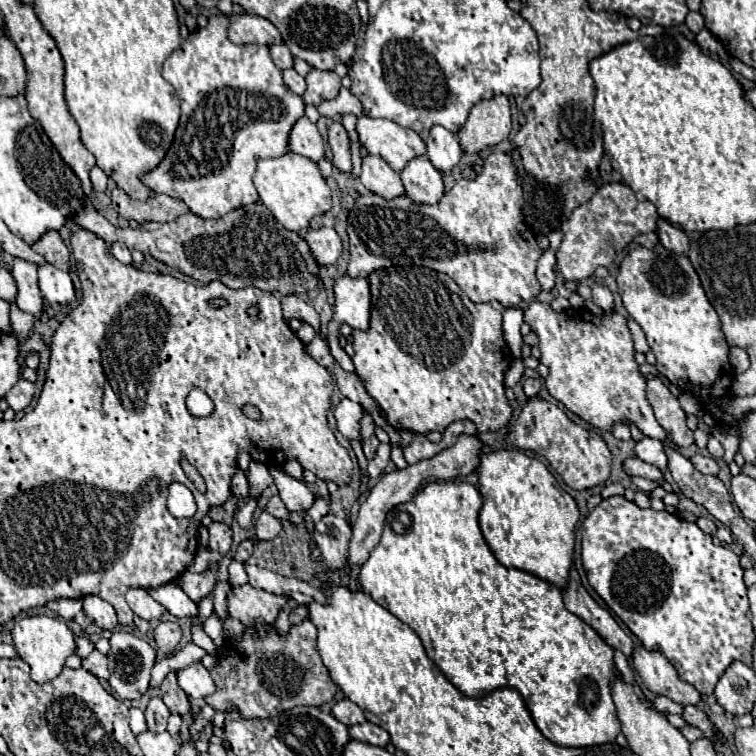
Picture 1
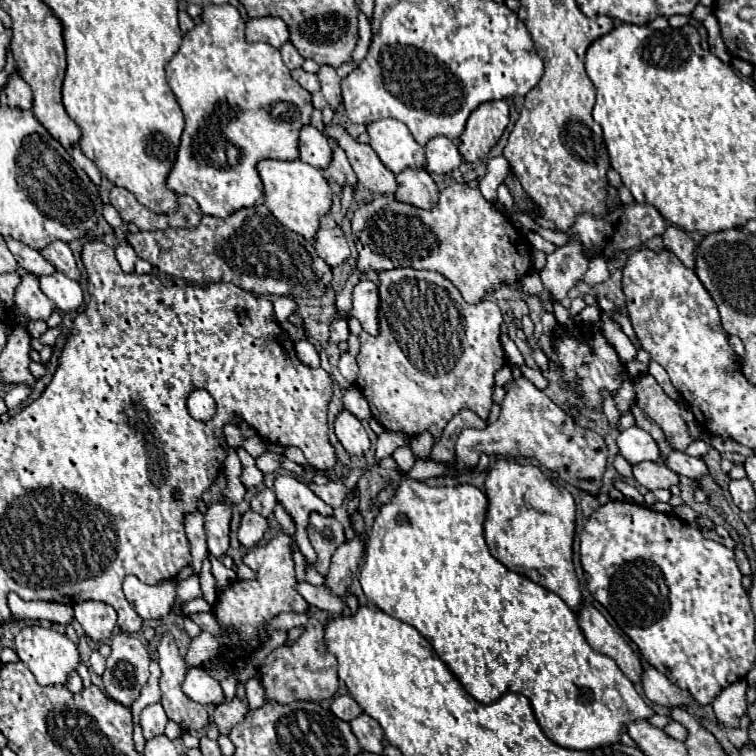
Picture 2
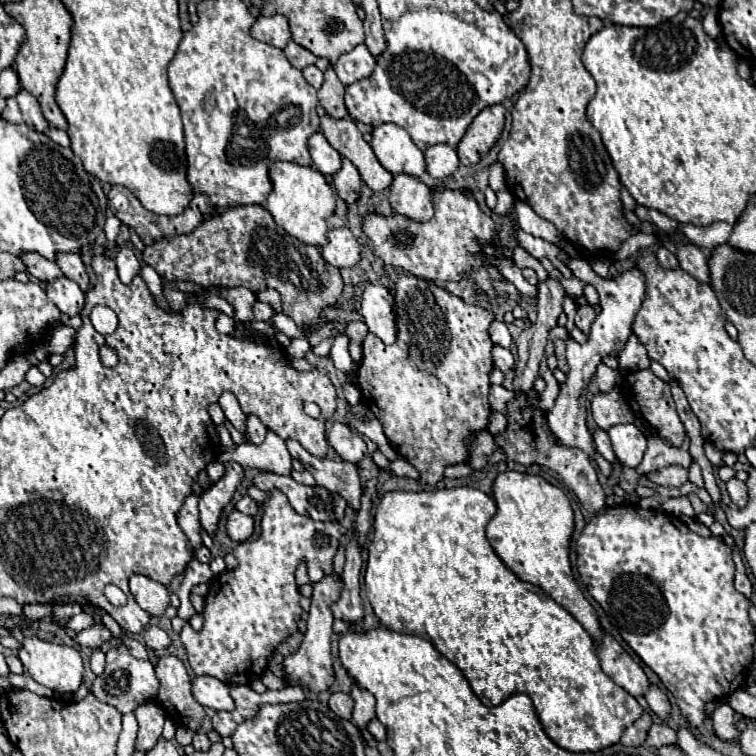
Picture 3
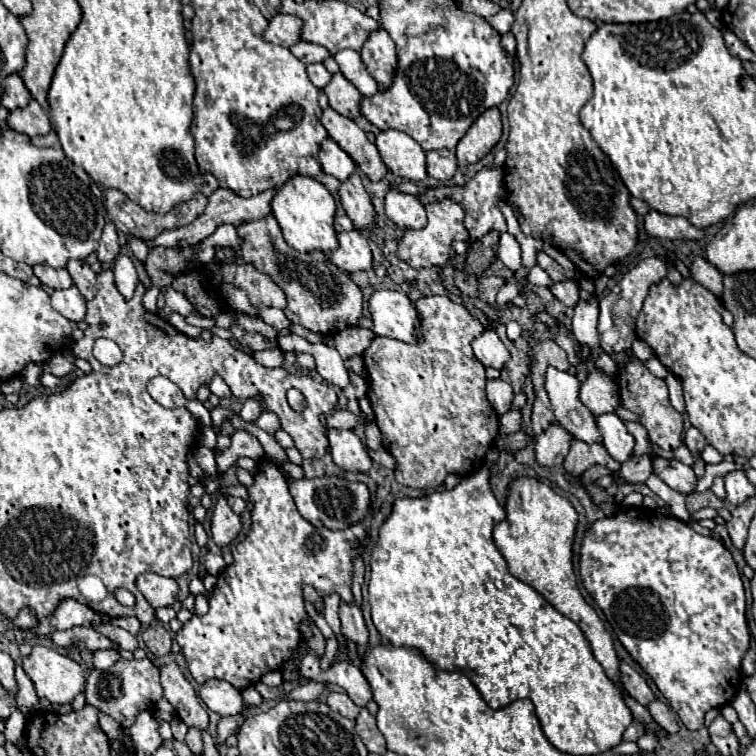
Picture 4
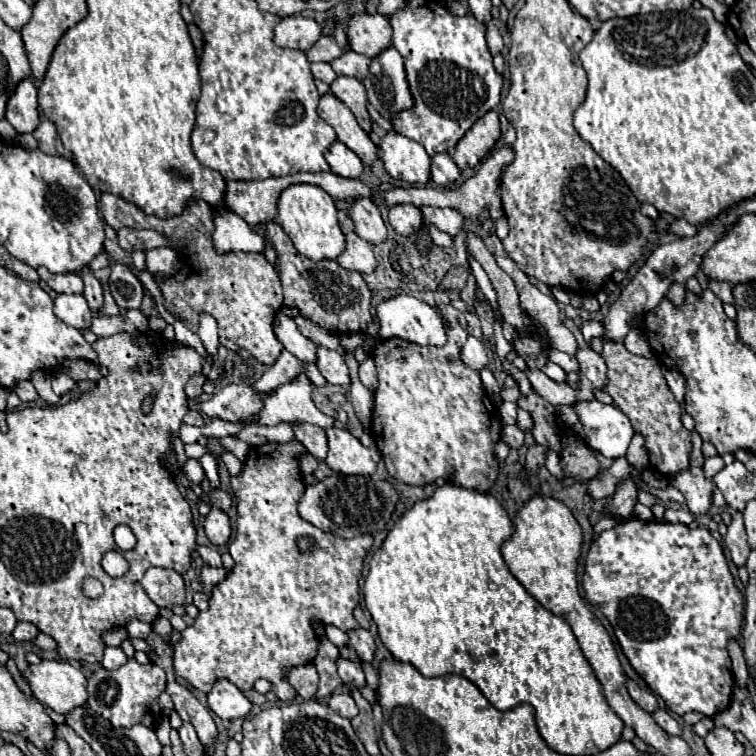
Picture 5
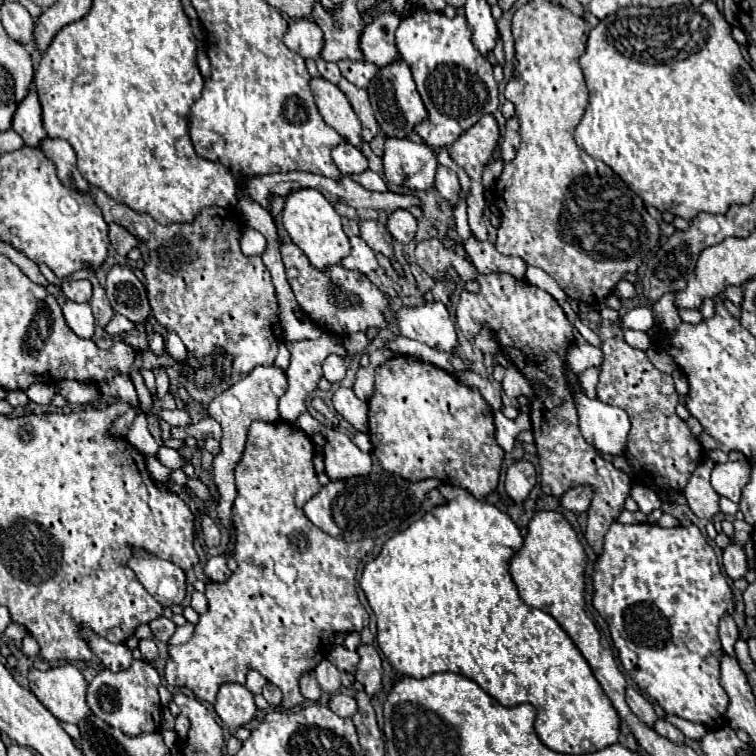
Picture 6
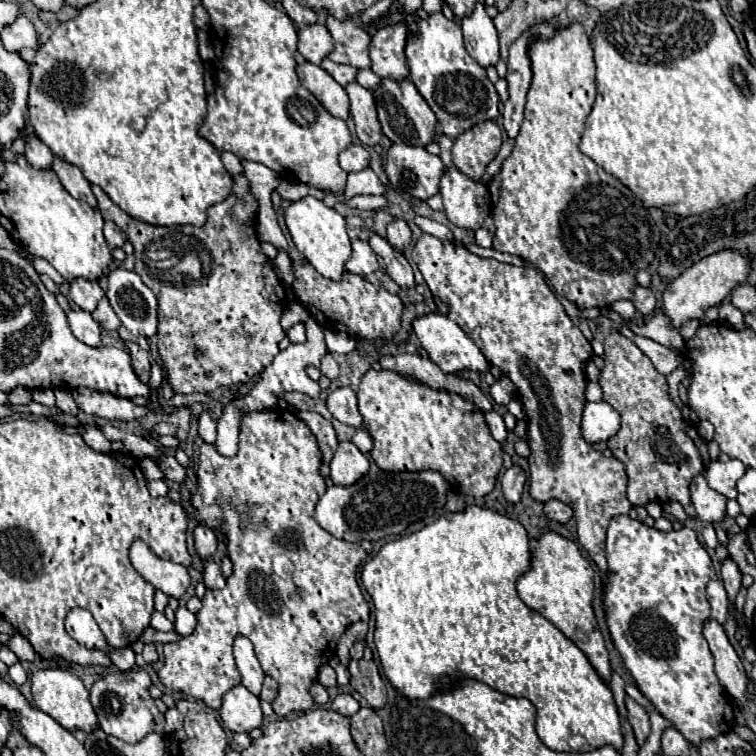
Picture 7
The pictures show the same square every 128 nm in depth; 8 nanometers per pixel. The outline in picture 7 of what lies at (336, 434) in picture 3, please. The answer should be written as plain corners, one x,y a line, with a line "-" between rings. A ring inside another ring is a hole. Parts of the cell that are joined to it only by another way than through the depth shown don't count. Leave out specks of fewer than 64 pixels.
348,440
338,444
338,450
330,462
330,478
334,484
348,486
354,484
368,472
368,458

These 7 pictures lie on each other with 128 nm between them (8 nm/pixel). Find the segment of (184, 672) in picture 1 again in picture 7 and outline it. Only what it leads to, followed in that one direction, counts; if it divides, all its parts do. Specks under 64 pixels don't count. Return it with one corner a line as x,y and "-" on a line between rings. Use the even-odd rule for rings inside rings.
238,684
224,694
220,718
224,726
232,732
250,732
254,728
260,728
264,714
260,710
258,696

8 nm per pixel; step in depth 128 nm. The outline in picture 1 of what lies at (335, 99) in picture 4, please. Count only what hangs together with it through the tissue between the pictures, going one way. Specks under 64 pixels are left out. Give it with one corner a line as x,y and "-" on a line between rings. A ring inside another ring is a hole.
312,68
306,76
306,92
304,102
306,104
318,104
320,100
332,100
338,96
338,90
342,88
340,78
334,72
322,72

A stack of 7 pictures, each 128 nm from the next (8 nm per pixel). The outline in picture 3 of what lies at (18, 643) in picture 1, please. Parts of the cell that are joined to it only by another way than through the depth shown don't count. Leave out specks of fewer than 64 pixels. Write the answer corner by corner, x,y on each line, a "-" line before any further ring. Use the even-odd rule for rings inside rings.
28,636
18,652
28,674
50,690
76,692
82,684
82,656
76,648

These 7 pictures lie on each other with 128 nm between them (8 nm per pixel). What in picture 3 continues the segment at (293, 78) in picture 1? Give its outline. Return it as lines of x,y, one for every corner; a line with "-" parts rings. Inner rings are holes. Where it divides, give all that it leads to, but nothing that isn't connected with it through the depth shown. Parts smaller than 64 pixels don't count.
306,66
304,70
302,70
302,74
304,74
304,78
306,78
306,82
308,84
312,84
316,90
322,86
322,80
324,80
324,74
316,68
316,66

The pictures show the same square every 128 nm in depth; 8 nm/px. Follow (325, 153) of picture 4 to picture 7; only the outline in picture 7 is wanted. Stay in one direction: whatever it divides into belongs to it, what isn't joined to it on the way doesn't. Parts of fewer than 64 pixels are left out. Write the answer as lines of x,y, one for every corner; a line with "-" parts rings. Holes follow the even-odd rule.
350,144
346,150
340,152
338,162
340,162
340,168
344,172
360,172
360,170
364,170
368,166
370,154
368,154
368,150
364,146

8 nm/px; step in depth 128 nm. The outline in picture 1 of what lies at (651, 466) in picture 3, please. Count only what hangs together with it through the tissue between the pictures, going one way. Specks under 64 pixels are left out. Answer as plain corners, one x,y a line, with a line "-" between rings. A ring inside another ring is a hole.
696,454
696,456
692,458
692,464
694,464
702,474
712,474
712,476
716,476
718,470
720,470
714,458
706,458
706,456
702,456
702,454

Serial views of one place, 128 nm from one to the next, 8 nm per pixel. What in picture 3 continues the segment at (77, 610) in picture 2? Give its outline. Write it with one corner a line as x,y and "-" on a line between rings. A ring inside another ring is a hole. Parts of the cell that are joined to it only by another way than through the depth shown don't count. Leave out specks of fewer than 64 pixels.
86,606
86,612
94,612
94,624
82,632
78,632
76,642
80,646
88,646
88,648
100,648
106,640
112,638
110,630
106,628
106,624
102,622
102,618
96,614
96,606

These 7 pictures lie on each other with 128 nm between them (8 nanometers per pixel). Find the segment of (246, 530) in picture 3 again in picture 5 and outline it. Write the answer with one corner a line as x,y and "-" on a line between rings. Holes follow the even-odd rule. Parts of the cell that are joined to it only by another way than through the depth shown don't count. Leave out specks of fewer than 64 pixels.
204,454
198,462
204,468
204,474
210,480
210,486
212,488
220,488
220,478
218,478
218,462
220,462
220,456
216,456
216,454
-
212,508
210,514
206,516
204,530
206,530
206,536
208,536
208,540
212,544
216,544
216,546
228,544
230,534
232,534
232,526
230,526
228,514
224,510
220,510
220,508

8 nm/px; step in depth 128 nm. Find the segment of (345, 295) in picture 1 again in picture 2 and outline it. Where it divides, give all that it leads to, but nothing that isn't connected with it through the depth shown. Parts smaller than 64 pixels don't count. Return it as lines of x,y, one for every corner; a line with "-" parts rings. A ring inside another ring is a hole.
360,280
352,290
352,308
350,318
358,318
364,331
372,336
379,332
378,324
378,288
370,280
-
342,354
340,360
338,360
338,370
342,372
342,376
346,378
348,384
354,384
354,382
356,382
358,364
356,364
356,358
354,358
354,356
346,356
346,354

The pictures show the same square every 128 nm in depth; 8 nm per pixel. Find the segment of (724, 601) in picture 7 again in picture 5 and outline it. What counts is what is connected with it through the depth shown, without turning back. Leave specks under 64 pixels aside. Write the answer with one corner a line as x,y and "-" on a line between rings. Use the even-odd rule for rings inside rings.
732,640
732,644
728,644
728,650
730,650
730,658
732,658
732,670
734,670
736,684
738,684
740,688
748,688
748,684
750,684
750,674
748,674
748,666
746,666
744,652
742,652
740,644
738,644
736,640

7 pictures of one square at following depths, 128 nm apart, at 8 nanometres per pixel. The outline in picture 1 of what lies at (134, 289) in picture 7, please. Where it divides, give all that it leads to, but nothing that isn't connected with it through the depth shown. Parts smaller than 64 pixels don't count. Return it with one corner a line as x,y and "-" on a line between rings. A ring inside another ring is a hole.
114,242
112,246
110,246
110,252
122,262
122,264
132,264
132,256
130,256
130,250
124,246
124,244
120,244
120,242

